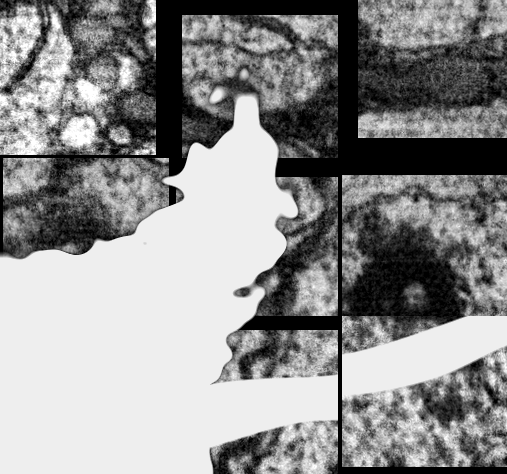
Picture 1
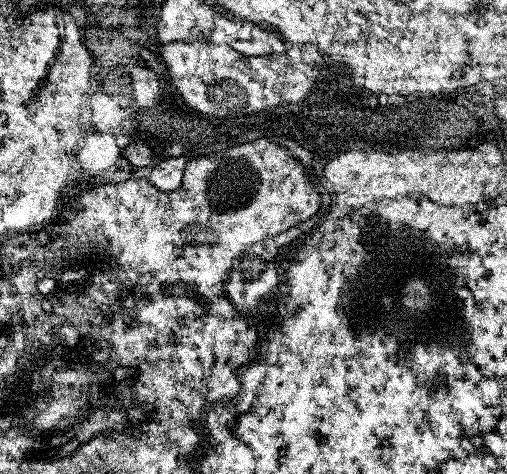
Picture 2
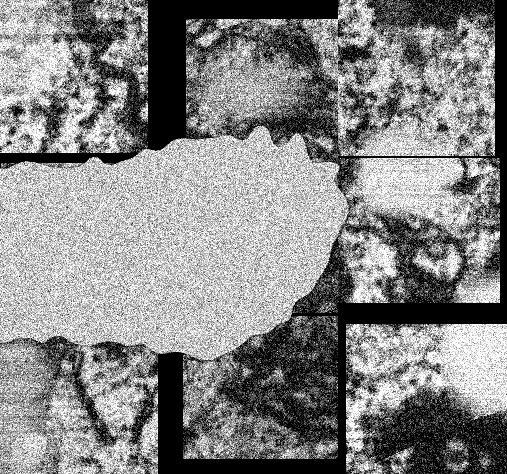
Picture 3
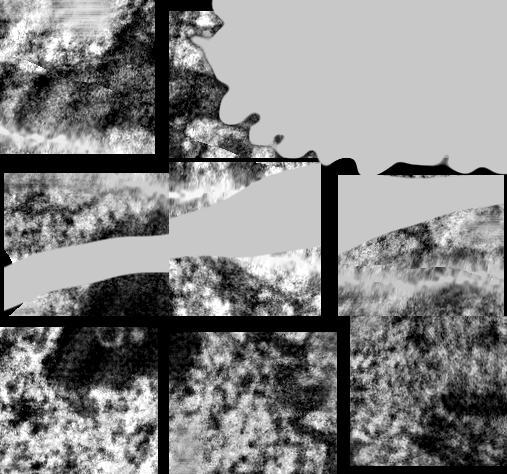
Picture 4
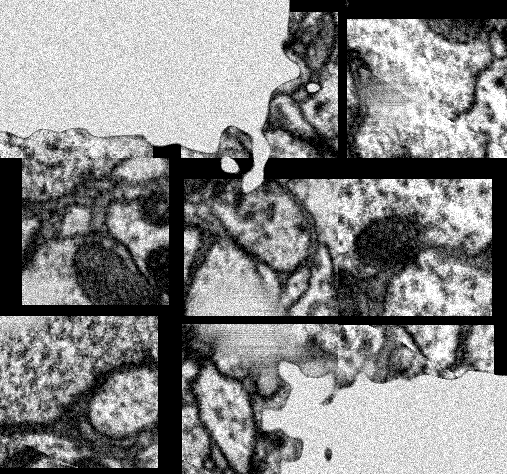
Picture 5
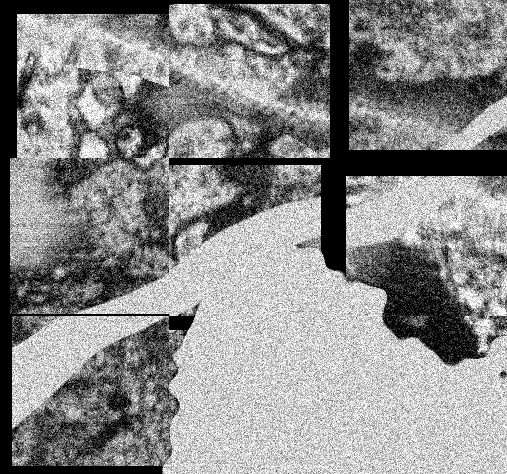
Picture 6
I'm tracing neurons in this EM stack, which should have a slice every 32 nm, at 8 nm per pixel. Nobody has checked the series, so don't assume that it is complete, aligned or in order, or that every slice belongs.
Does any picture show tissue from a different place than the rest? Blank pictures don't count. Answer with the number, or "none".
5

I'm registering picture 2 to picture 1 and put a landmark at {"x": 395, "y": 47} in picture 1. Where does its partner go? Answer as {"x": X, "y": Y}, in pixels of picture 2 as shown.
{"x": 382, "y": 90}

